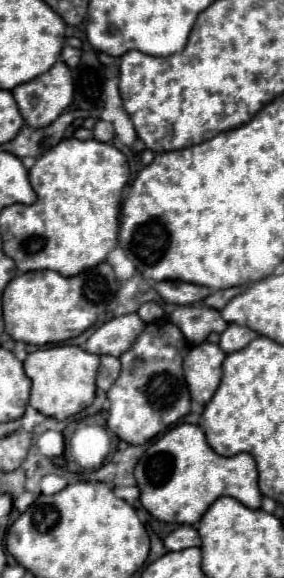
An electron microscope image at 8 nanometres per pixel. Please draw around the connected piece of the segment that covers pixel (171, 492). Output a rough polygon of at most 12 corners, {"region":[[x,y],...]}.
{"region":[[176,424],[138,460],[142,506],[196,524],[220,496],[262,502],[254,458]]}

